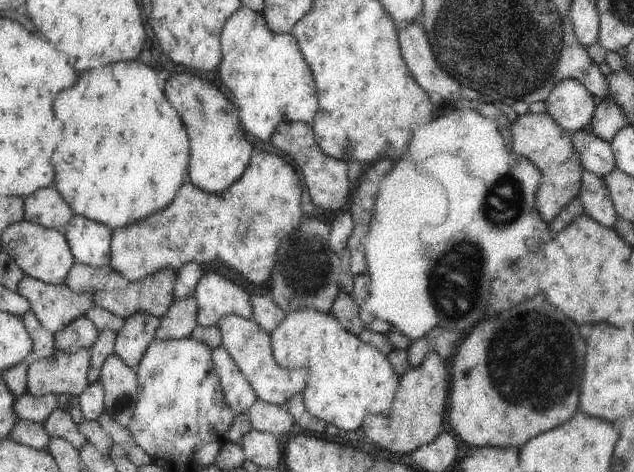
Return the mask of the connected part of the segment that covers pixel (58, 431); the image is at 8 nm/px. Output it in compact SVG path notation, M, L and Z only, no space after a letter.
M58 406L42 422L42 425L51 437L68 439L78 451L87 444L87 439L84 437L84 433L79 429L77 422L65 408L60 408L60 406Z

